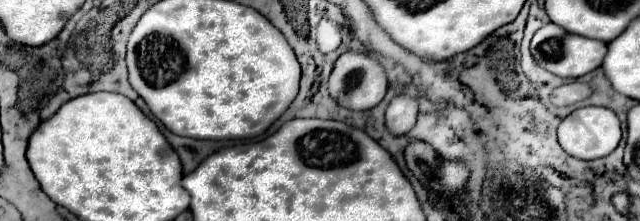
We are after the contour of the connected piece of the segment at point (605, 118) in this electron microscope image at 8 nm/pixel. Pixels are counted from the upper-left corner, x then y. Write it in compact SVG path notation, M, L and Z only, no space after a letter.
M581 107L575 109L571 115L567 115L559 129L557 129L557 137L559 137L559 145L577 159L601 159L607 157L621 141L621 127L619 127L619 119L617 115L607 109L607 107Z

